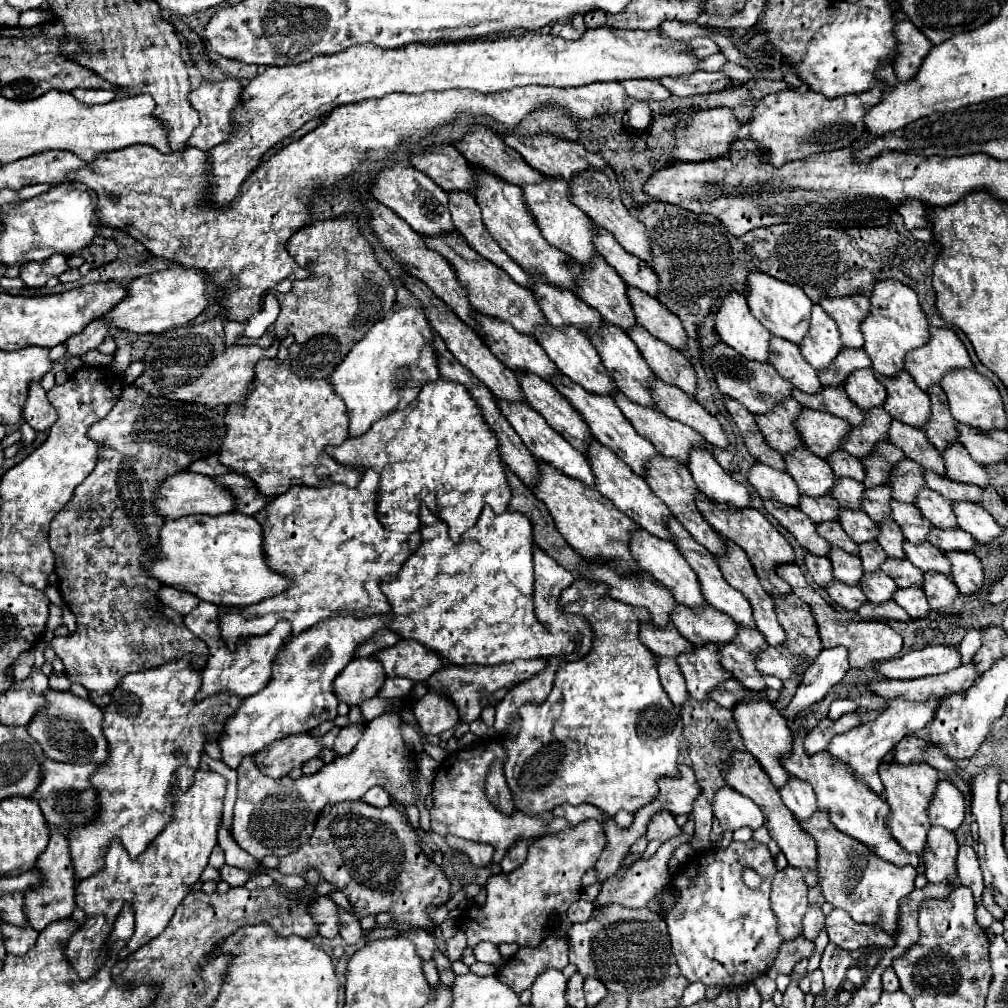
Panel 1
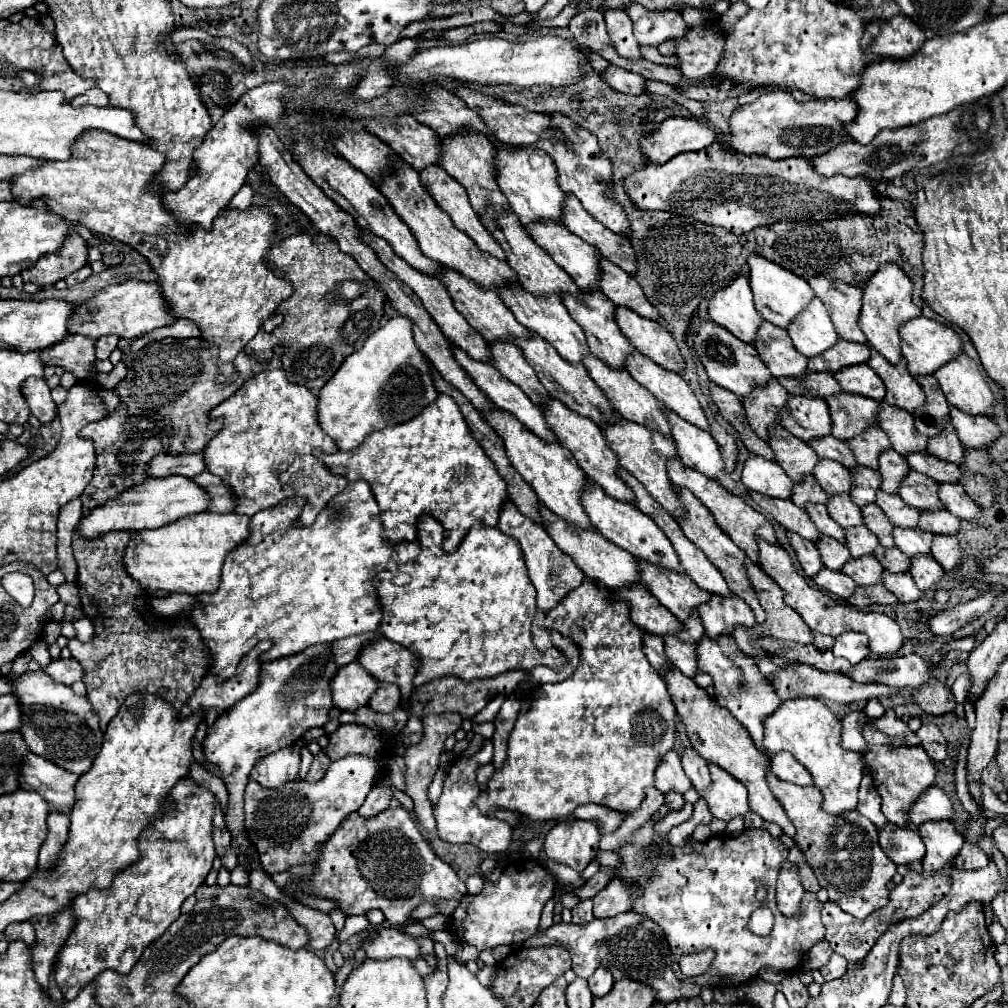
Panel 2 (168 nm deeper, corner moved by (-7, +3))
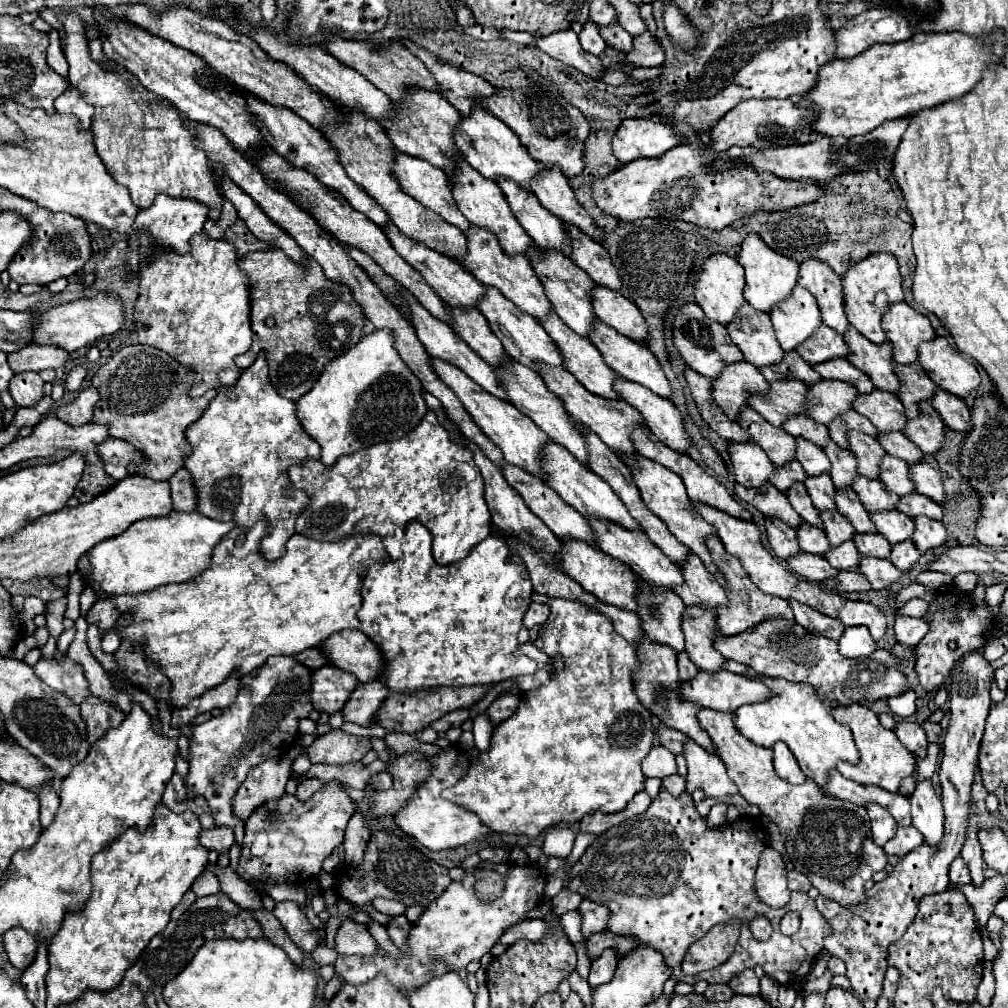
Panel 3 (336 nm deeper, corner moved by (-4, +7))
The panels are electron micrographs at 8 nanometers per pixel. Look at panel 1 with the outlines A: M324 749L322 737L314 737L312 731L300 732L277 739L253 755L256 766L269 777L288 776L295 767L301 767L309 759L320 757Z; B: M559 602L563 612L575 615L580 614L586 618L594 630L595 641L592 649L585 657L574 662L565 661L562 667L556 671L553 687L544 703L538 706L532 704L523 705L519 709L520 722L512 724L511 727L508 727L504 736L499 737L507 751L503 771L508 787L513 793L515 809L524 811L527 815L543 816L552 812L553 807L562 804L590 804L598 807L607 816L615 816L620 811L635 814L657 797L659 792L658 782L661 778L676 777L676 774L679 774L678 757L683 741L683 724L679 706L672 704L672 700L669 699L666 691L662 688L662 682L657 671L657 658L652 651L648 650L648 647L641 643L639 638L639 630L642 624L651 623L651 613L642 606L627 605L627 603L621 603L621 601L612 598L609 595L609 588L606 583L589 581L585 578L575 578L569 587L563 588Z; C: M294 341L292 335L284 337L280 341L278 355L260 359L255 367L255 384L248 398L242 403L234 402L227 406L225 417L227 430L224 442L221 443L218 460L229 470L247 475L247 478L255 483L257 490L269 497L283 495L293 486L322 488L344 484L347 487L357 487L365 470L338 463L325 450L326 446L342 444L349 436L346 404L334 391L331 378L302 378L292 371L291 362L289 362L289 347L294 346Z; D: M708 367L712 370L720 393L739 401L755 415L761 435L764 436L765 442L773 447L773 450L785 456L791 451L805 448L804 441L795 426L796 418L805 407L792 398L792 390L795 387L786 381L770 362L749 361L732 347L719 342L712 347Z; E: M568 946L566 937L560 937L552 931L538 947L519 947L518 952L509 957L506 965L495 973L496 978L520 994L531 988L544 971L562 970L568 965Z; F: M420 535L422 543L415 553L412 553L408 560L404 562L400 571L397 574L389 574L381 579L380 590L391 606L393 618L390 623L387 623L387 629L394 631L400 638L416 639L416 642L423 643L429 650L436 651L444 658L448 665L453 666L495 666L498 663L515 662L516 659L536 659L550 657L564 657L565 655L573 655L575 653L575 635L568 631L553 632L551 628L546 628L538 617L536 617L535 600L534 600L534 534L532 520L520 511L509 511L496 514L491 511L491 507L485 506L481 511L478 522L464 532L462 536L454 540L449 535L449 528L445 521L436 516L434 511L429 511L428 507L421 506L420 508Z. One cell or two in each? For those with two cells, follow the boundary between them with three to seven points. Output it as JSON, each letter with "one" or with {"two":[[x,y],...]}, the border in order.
{"A":"one","B":"one","C":"one","D":{"two":[[791,397],[777,402],[767,412],[755,415]]},"E":"one","F":"one"}

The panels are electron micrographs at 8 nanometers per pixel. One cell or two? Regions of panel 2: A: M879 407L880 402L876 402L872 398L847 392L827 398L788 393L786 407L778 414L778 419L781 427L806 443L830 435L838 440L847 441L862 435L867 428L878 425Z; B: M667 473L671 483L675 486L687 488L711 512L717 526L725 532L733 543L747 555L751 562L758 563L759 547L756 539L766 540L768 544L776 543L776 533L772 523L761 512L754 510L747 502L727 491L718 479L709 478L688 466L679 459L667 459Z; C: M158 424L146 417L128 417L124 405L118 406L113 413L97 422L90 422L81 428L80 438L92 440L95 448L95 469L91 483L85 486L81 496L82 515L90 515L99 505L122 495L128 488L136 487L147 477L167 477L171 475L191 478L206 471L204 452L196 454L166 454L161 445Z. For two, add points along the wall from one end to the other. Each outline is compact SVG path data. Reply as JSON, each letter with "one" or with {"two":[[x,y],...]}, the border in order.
{"A":{"two":[[824,398],[830,416],[831,434]]},"B":"one","C":{"two":[[165,453],[156,455],[146,465],[145,473],[148,476]]}}

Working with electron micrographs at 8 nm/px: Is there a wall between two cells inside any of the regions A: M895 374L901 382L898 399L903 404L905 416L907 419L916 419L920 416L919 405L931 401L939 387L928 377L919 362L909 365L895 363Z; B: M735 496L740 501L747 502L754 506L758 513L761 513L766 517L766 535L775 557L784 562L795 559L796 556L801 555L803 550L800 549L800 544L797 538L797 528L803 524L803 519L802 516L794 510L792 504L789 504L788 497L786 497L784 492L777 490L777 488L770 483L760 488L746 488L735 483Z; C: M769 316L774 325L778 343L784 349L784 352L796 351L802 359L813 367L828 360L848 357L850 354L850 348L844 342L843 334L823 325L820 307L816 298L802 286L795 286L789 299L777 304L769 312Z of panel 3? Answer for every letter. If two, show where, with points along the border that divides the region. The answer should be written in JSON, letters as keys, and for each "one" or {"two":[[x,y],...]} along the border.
{"A":"one","B":{"two":[[766,517],[778,517],[796,529]]},"C":{"two":[[822,324],[809,338],[796,350]]}}

